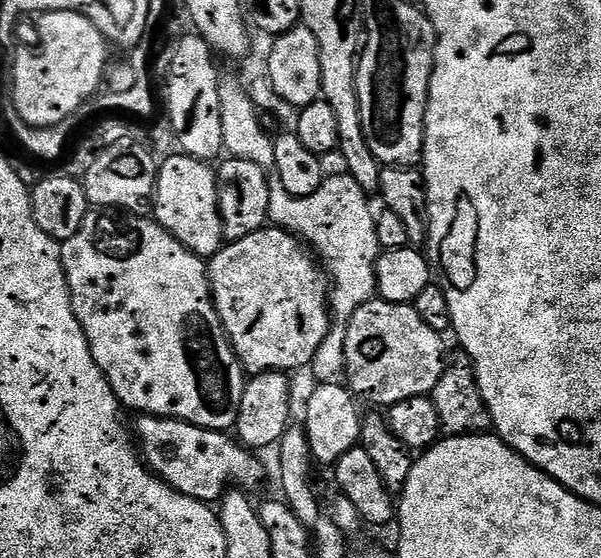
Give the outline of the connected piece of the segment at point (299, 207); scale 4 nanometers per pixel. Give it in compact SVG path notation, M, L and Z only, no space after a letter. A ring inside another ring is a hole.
M223 76L218 83L220 91L220 116L223 123L223 147L230 157L248 159L248 163L254 163L266 172L269 180L269 222L277 228L285 229L308 244L315 254L322 260L331 281L331 327L324 343L317 349L317 355L311 364L311 374L322 383L328 383L339 378L346 367L346 347L348 335L348 323L352 315L356 313L366 302L377 298L378 280L375 275L375 266L382 250L376 236L375 223L377 221L374 211L370 211L370 197L356 179L349 174L344 176L332 176L325 178L321 186L310 196L294 197L284 188L284 183L279 179L279 172L275 169L276 155L274 154L274 137L266 134L262 121L258 118L258 109L254 106L252 98L246 94L246 89L234 77Z

